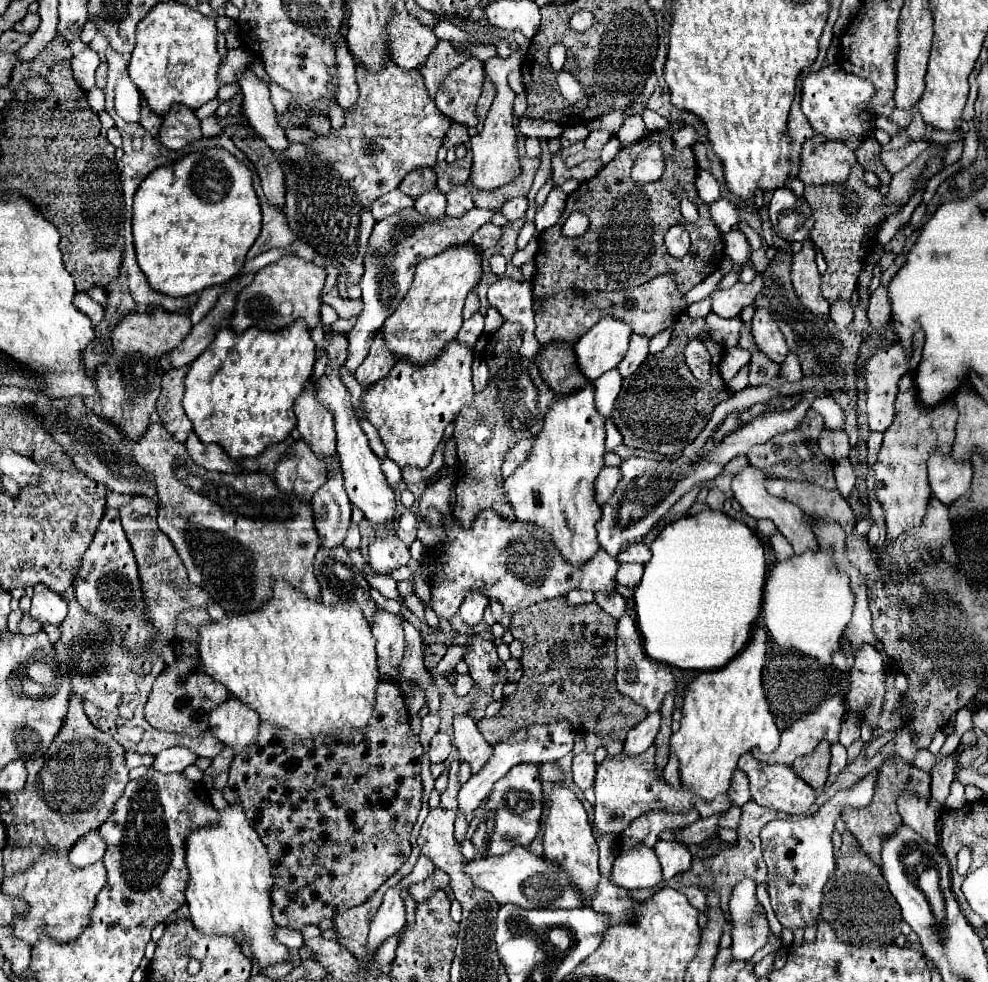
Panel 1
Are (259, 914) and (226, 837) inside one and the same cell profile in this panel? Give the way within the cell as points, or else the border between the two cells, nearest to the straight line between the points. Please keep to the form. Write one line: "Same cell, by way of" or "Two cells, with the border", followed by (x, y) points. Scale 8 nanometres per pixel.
Same cell, by way of (237, 876)

